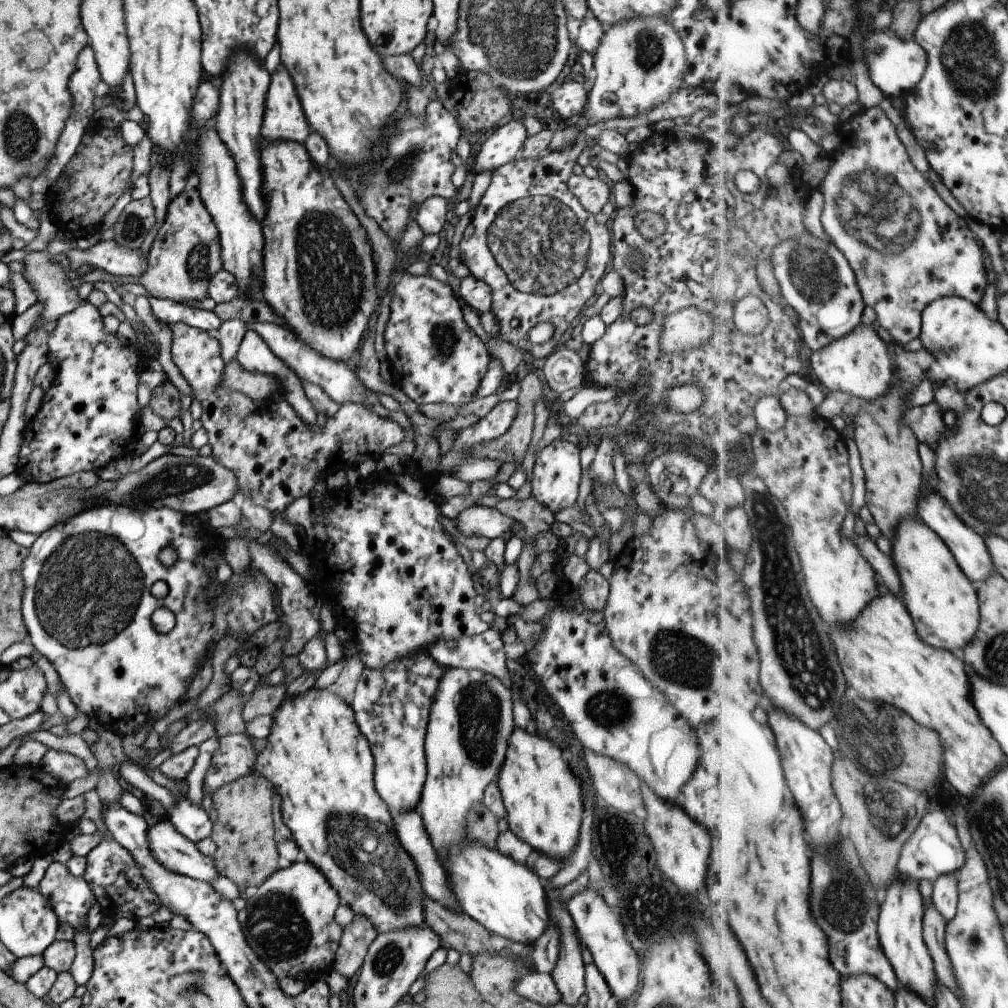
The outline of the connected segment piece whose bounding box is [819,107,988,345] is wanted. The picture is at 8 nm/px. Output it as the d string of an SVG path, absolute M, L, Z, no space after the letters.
M881 107L861 109L852 118L838 125L837 134L839 135L840 148L836 151L836 155L829 159L831 162L830 170L819 187L825 196L825 207L821 220L825 230L831 236L830 239L846 254L846 258L850 260L854 272L858 274L858 286L862 290L866 304L875 308L881 326L890 331L895 343L905 345L912 342L912 340L922 338L926 309L935 300L942 297L962 297L972 300L978 306L982 306L982 300L984 300L984 294L986 294L986 288L988 288L988 272L986 272L986 266L984 266L986 254L982 254L983 245L968 226L968 220L960 216L944 200L934 183L930 182L930 178L926 178L926 175L918 170L918 167L914 164L914 159L910 158L910 151L906 150L906 144L898 136L898 125L896 126L892 122L888 112Z

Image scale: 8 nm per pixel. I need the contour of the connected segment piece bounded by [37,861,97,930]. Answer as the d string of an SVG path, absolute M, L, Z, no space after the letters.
M58 861L48 867L37 888L50 902L59 924L68 924L74 930L84 926L88 910L97 901L83 877L72 876L67 866Z

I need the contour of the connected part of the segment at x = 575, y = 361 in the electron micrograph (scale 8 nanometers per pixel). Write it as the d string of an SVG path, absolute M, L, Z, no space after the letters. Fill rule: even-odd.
M563 343L546 358L542 372L546 384L558 393L580 387L585 380L579 352L563 346Z

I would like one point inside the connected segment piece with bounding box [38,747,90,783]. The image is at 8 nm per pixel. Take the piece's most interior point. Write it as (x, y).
(63, 765)

